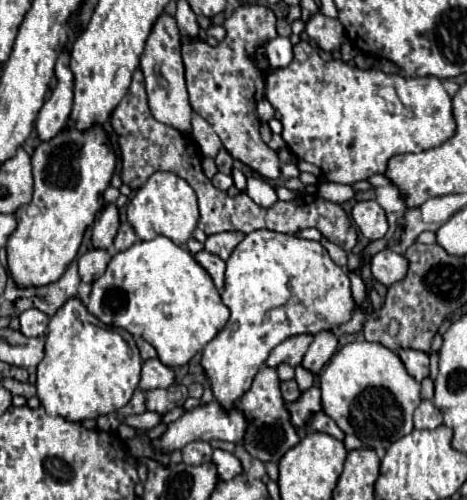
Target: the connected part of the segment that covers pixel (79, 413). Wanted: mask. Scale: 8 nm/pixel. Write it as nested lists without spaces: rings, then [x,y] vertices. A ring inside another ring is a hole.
[[[78,298],[68,300],[50,318],[44,354],[46,354],[44,360],[38,364],[36,388],[38,388],[38,398],[50,416],[64,416],[66,420],[82,422],[86,418],[98,418],[102,414],[110,414],[130,402],[140,382],[142,358],[132,334],[100,324],[100,320],[96,320]]]

